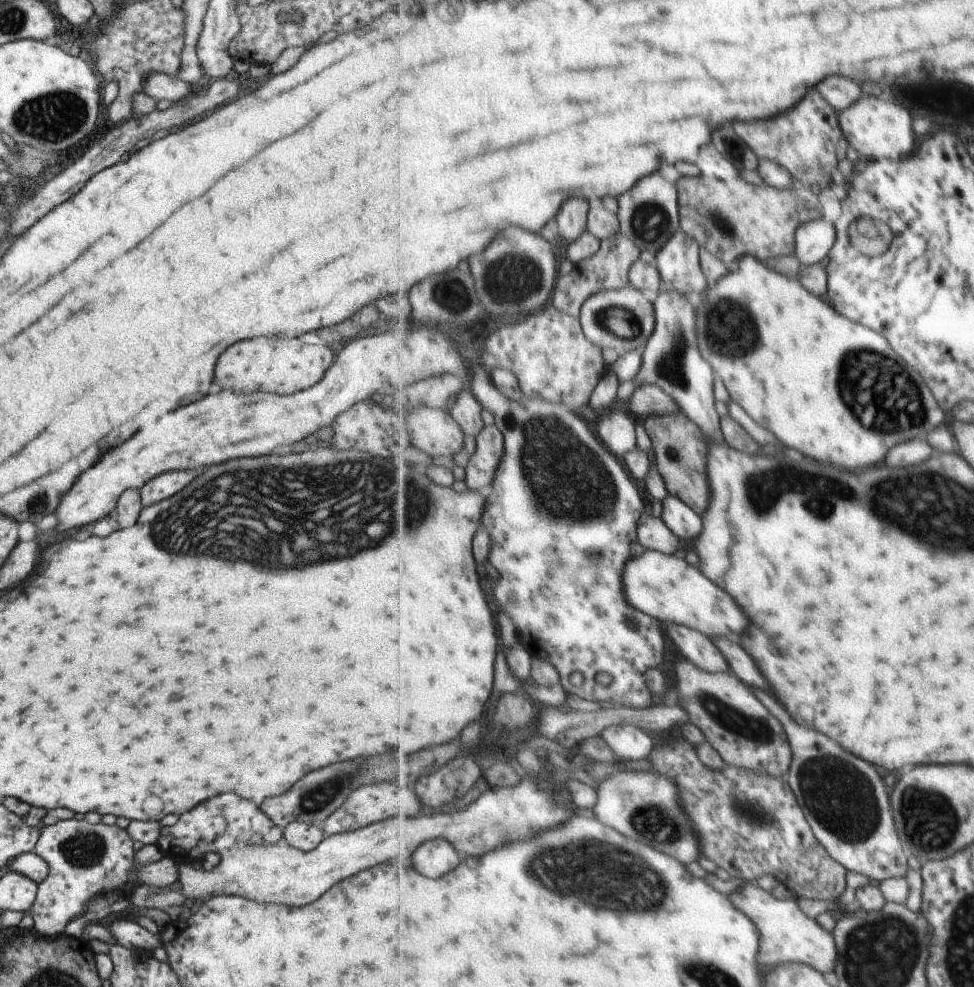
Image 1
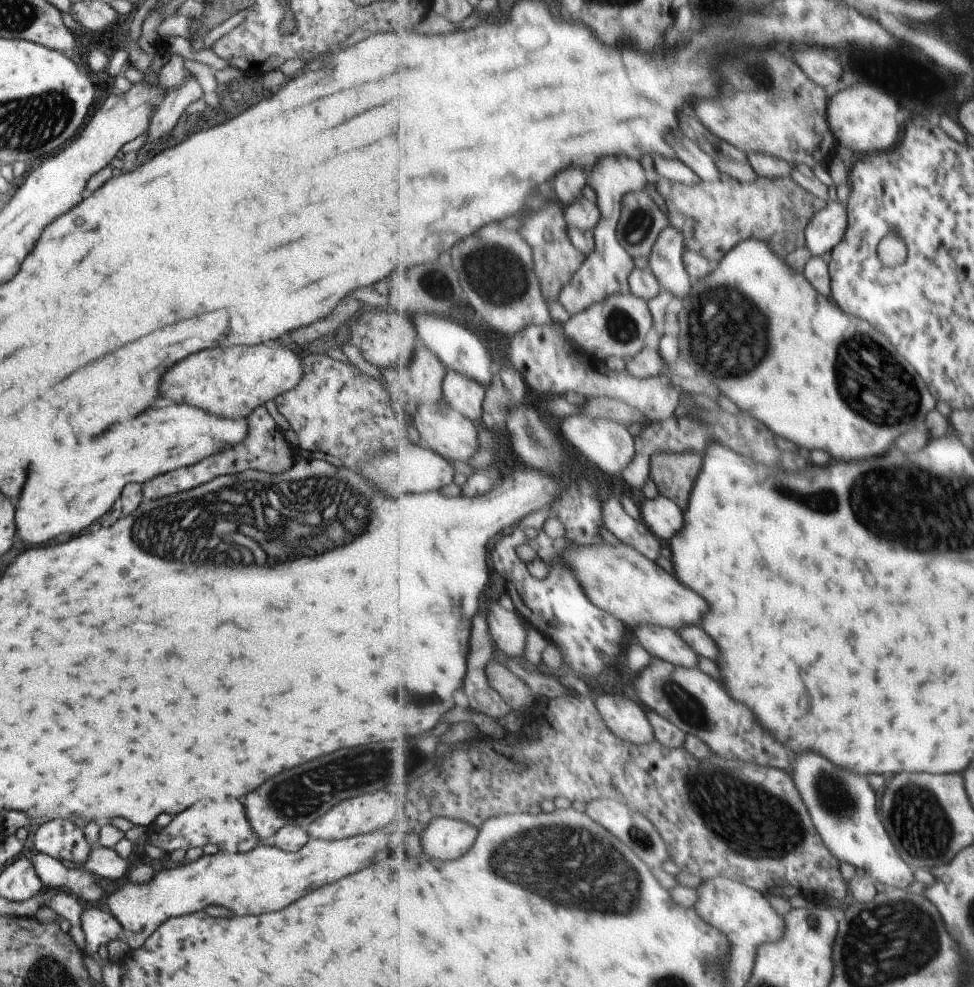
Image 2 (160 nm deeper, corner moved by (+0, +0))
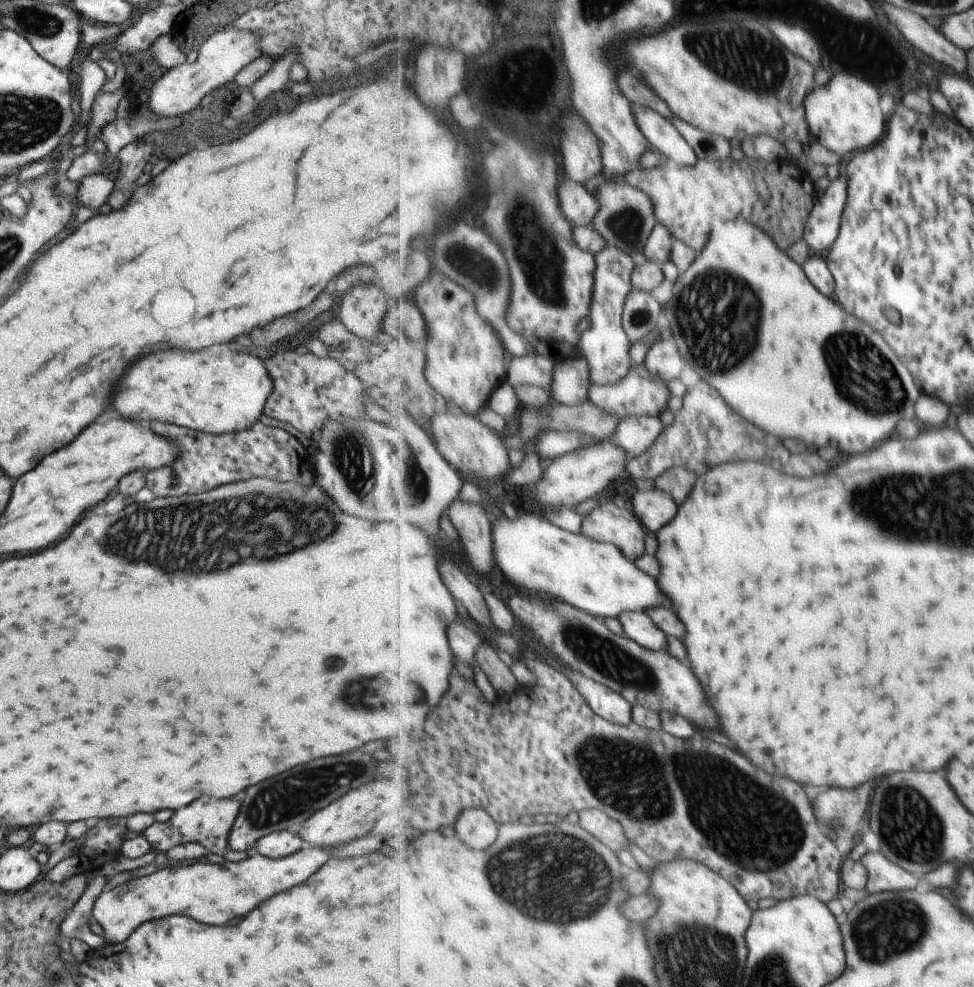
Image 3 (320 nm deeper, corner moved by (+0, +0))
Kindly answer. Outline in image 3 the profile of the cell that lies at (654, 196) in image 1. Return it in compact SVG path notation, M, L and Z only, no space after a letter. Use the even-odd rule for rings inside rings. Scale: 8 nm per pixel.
M603 182L597 190L599 210L595 215L593 226L606 238L609 245L623 252L642 254L653 227L658 223L654 215L654 204L648 194L627 186L625 182Z

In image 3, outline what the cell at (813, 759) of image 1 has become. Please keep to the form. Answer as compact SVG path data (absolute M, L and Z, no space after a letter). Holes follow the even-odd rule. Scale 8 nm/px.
M881 850L865 852L863 862L869 871L867 896L883 891L915 890L917 882L920 882L920 878L903 870L901 866L888 859Z

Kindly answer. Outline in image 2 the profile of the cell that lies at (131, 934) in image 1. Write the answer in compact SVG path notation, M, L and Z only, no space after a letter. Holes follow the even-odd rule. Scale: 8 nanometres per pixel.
M99 905L85 906L79 918L79 926L83 931L89 954L97 952L98 946L120 938L121 935L118 922L109 916L109 912L103 912L99 908L101 908Z

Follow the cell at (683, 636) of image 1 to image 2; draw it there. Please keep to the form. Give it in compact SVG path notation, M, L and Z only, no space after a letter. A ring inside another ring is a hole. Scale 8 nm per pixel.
M641 625L633 628L632 636L652 656L687 668L697 666L697 654L693 648L669 628L655 625Z

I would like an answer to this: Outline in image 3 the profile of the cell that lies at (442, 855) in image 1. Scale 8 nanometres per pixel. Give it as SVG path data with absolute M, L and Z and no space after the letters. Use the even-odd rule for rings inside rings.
M467 809L455 824L455 834L476 850L487 850L498 839L498 822L485 810Z

